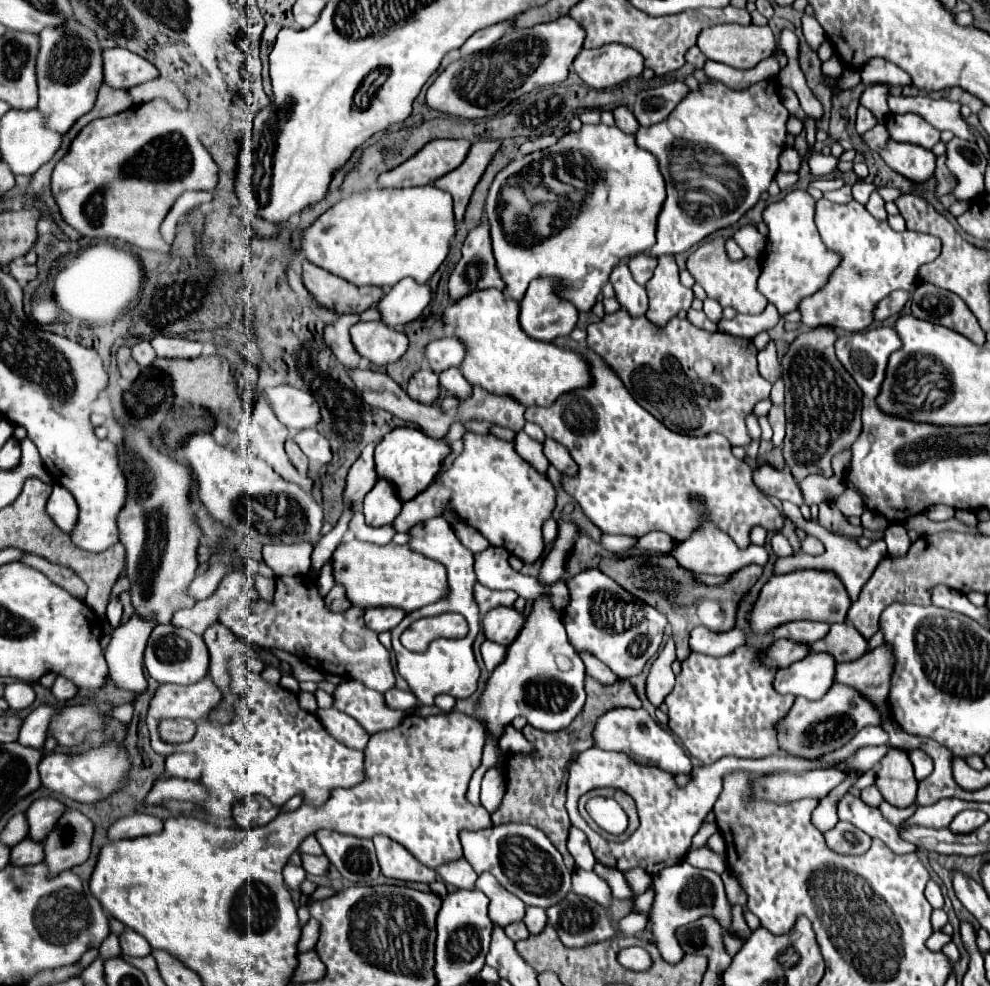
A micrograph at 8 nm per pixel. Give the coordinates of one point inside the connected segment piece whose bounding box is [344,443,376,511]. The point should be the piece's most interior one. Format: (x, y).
(361, 478)

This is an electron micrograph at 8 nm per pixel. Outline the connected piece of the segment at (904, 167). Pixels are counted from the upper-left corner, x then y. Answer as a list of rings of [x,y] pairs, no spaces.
[[[878,123],[870,131],[862,135],[864,143],[876,151],[890,169],[904,175],[910,181],[926,181],[934,173],[934,153],[910,143],[890,141],[890,133],[886,133],[886,125]]]

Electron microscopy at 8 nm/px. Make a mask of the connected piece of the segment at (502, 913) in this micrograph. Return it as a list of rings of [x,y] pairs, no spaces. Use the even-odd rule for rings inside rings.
[[[482,873],[476,881],[476,889],[480,889],[490,899],[490,919],[496,925],[510,925],[514,921],[522,921],[526,915],[526,905],[518,901],[512,893],[506,893],[502,885],[498,885],[496,877],[490,873]]]

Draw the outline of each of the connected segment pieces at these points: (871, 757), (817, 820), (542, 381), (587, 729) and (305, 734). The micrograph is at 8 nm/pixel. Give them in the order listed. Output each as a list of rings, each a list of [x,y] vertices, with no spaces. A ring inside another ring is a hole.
[[[878,745],[878,747],[862,747],[848,759],[838,761],[834,767],[840,771],[861,771],[865,772],[875,769],[880,765],[882,757],[890,751],[890,745]]]
[[[846,773],[848,777],[848,781],[846,783],[842,783],[842,785],[838,785],[838,789],[834,789],[828,797],[824,797],[822,801],[820,801],[820,805],[818,805],[818,809],[814,811],[814,817],[812,817],[812,823],[824,833],[824,831],[830,831],[836,823],[838,823],[838,815],[836,815],[836,805],[834,805],[834,801],[838,799],[838,797],[842,797],[846,791],[848,791],[848,787],[850,785],[854,785],[854,781],[860,777],[860,773]]]
[[[498,289],[470,293],[448,305],[442,323],[454,329],[454,335],[466,345],[466,357],[460,365],[470,385],[480,385],[498,395],[510,395],[530,405],[550,405],[558,395],[590,385],[588,363],[572,349],[560,349],[550,343],[530,339],[518,325],[518,301]]]
[[[586,677],[586,705],[582,709],[582,713],[572,721],[572,725],[568,725],[562,731],[556,733],[544,733],[534,729],[532,725],[526,725],[522,729],[524,737],[536,745],[538,755],[536,757],[520,757],[520,755],[510,755],[508,757],[508,773],[506,773],[506,795],[504,801],[500,805],[500,809],[496,813],[492,813],[492,821],[496,825],[506,823],[506,821],[518,821],[518,823],[530,823],[538,829],[542,829],[550,841],[554,843],[554,847],[562,853],[564,863],[570,871],[574,871],[574,859],[566,849],[566,839],[568,839],[568,829],[570,829],[570,819],[566,813],[566,777],[568,777],[568,763],[570,759],[574,761],[574,757],[584,751],[594,747],[594,725],[598,721],[598,717],[610,709],[618,709],[618,707],[630,707],[630,709],[638,709],[642,707],[640,699],[634,693],[634,687],[628,681],[616,681],[614,685],[606,687],[600,685],[596,679]]]
[[[238,653],[228,661],[228,673],[232,677],[230,689],[240,695],[236,701],[234,717],[228,723],[216,723],[210,721],[210,713],[222,703],[224,695],[220,687],[212,681],[210,675],[206,675],[202,681],[192,683],[192,685],[172,685],[164,683],[154,691],[154,697],[150,699],[148,715],[146,715],[146,725],[150,731],[150,743],[152,749],[158,755],[172,755],[172,753],[194,753],[196,761],[204,767],[204,777],[200,779],[202,785],[208,789],[210,795],[218,797],[226,805],[234,805],[242,801],[242,797],[248,795],[262,795],[270,799],[272,805],[282,807],[288,799],[294,795],[302,795],[302,803],[308,803],[312,807],[324,805],[324,801],[330,799],[330,791],[338,787],[354,787],[364,779],[364,753],[362,751],[352,751],[344,747],[342,743],[334,741],[326,729],[320,725],[316,715],[300,709],[296,693],[284,689],[278,683],[266,681],[262,675],[252,673],[246,667],[246,655]],[[162,717],[176,717],[176,719],[190,719],[196,723],[196,735],[188,743],[178,743],[178,745],[166,745],[158,737],[158,719]]]

